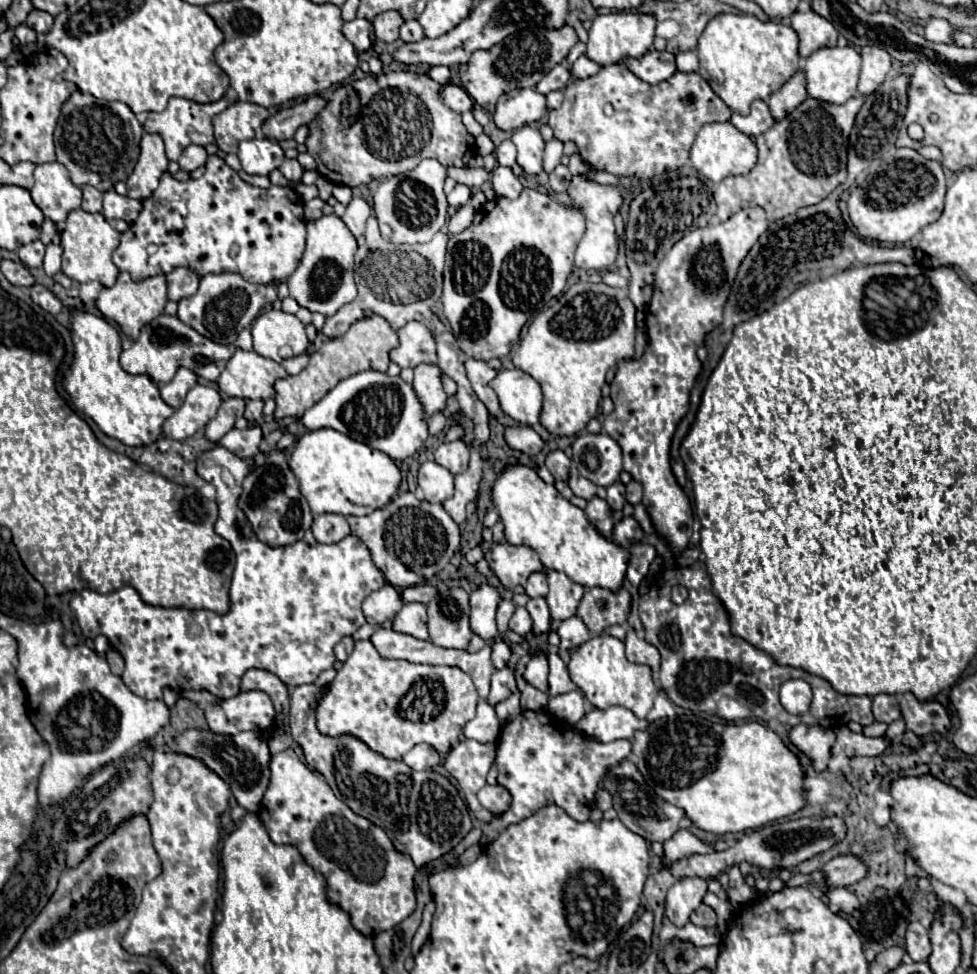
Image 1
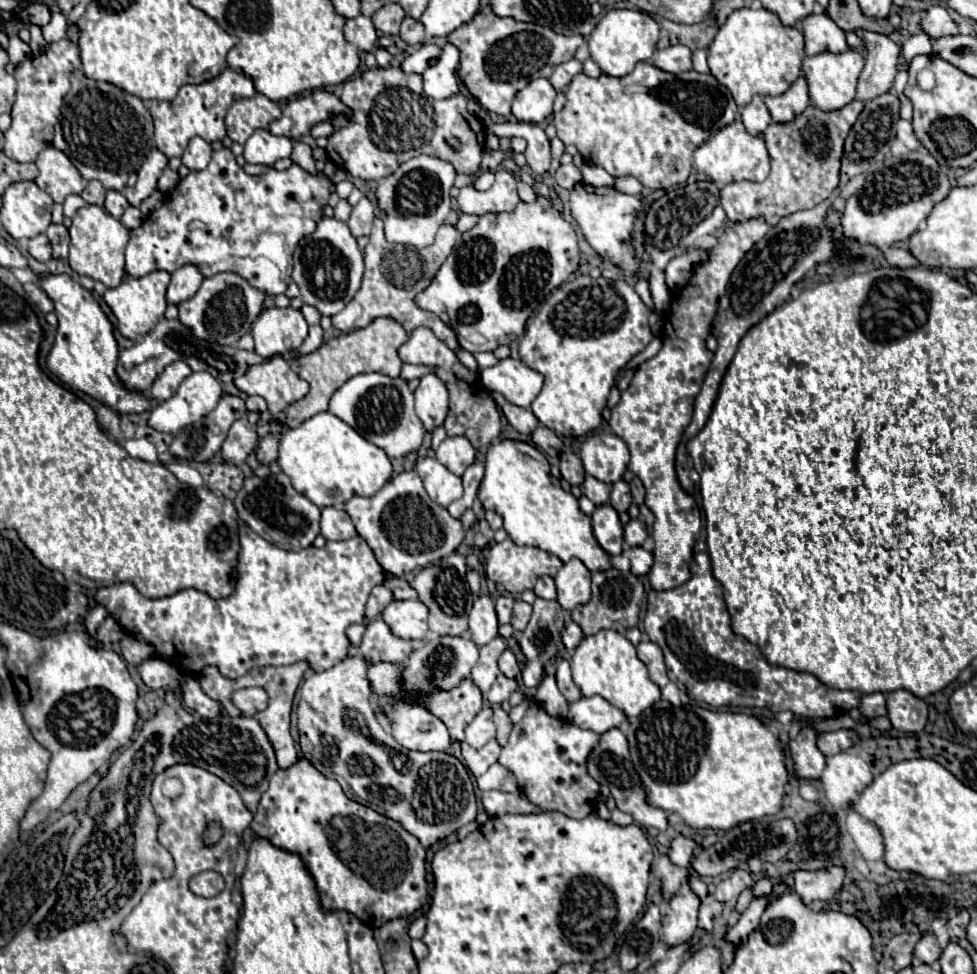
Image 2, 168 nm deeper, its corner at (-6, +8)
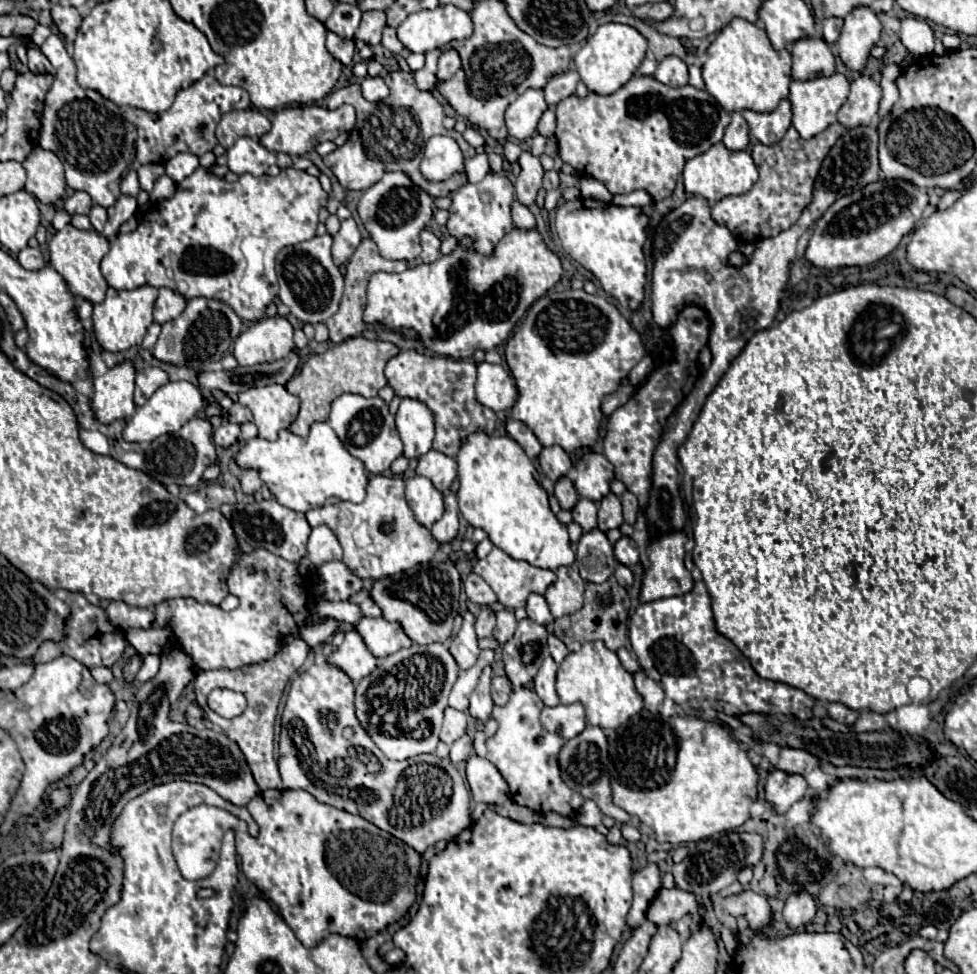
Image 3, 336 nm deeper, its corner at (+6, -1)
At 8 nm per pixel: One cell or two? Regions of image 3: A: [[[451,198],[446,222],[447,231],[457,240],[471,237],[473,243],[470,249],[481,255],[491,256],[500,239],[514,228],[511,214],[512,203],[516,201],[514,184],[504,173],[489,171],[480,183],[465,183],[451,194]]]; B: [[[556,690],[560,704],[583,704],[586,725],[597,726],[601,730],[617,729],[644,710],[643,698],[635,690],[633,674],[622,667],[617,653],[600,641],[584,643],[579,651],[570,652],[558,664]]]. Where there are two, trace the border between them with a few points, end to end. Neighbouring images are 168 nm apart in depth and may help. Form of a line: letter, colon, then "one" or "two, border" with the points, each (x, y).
A: one
B: one

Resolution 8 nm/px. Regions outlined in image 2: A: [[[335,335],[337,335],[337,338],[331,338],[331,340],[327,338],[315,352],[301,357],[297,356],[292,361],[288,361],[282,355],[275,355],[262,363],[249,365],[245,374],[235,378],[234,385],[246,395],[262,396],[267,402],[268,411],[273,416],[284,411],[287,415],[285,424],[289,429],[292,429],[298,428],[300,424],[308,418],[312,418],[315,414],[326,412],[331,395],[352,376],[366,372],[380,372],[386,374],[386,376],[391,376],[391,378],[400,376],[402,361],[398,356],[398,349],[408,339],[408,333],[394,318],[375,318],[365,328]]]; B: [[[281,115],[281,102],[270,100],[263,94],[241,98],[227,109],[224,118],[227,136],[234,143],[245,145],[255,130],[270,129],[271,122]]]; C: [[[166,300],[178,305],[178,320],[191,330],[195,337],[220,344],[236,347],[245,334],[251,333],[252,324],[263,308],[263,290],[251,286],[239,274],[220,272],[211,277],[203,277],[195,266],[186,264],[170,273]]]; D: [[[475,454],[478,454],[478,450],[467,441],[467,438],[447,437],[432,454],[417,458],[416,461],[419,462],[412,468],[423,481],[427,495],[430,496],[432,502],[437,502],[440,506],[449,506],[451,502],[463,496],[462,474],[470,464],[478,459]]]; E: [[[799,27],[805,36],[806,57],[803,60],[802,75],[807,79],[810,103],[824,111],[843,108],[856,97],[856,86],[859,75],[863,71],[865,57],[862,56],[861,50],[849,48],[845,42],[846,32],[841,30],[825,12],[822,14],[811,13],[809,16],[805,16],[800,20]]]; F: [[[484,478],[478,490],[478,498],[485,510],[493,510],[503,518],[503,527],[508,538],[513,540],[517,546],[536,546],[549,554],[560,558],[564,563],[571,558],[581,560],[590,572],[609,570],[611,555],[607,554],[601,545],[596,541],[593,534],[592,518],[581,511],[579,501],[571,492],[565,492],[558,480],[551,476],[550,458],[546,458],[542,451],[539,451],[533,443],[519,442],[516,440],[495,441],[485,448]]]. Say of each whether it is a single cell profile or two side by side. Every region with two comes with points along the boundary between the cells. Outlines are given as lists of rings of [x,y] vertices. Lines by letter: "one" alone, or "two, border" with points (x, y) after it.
A: two, border (290, 361), (290, 367), (308, 384), (309, 389), (302, 397), (293, 401), (284, 411)
B: one
C: two, border (204, 277), (198, 290), (177, 304)
D: two, border (432, 453), (446, 467), (461, 477)
E: two, border (848, 48), (840, 52), (825, 49), (814, 55), (806, 56)
F: one

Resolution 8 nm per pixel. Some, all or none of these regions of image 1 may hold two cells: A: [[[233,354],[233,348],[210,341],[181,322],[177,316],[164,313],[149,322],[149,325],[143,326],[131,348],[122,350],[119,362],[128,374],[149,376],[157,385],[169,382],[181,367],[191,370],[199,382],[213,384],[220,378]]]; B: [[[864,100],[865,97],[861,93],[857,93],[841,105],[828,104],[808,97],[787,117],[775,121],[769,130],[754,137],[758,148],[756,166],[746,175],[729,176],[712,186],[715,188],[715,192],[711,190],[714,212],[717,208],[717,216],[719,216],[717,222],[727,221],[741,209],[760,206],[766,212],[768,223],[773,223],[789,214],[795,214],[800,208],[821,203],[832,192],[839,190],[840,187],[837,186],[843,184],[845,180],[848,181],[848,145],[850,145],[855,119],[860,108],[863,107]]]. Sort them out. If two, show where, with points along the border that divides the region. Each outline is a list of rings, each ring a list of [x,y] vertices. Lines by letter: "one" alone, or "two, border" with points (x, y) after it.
A: one
B: one

